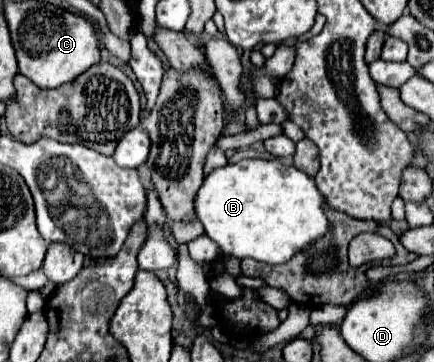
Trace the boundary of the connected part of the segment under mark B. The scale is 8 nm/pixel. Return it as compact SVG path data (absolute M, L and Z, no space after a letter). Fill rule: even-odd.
M242 159L238 163L218 167L204 177L194 197L194 213L202 221L204 233L216 241L226 255L238 259L252 257L270 265L290 261L296 251L304 249L310 241L314 241L314 237L322 237L322 233L326 233L328 221L322 213L322 205L324 197L318 193L314 179L280 159Z

